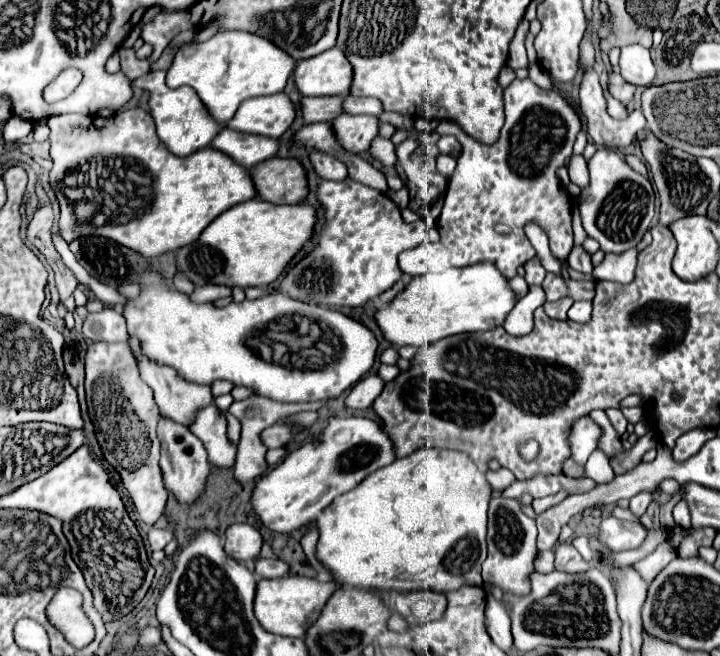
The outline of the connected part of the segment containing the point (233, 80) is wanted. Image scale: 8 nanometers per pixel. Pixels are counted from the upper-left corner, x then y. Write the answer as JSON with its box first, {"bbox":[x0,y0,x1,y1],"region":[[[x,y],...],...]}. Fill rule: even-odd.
{"bbox":[167,30,295,122],"region":[[[227,30],[207,41],[191,42],[179,48],[167,72],[167,86],[179,88],[187,84],[195,88],[209,114],[217,122],[229,122],[243,100],[283,92],[293,70],[295,60],[291,60],[281,48],[275,48],[269,40],[249,32]]]}

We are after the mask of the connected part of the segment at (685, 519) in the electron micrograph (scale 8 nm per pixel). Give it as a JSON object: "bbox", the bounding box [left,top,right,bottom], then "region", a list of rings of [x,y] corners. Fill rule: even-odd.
{"bbox":[673,500,691,528],"region":[[[679,500],[679,502],[675,504],[675,508],[673,508],[673,518],[675,518],[675,524],[677,524],[677,526],[683,526],[683,528],[687,528],[687,526],[691,524],[689,508],[687,508],[687,504],[685,504],[683,500]]]}

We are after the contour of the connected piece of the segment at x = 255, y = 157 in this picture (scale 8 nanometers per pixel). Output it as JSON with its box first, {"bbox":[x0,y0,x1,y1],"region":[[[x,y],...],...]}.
{"bbox":[211,128,279,170],"region":[[[223,128],[211,144],[213,148],[229,154],[237,164],[251,170],[255,164],[277,156],[279,140],[271,140],[267,136],[243,134],[231,128]]]}

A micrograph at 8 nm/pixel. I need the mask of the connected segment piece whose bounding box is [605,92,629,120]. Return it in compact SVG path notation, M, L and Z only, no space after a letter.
M605 92L605 100L607 100L607 112L609 112L609 116L613 116L615 120L625 120L629 116L627 106L623 102L615 100L609 92Z

